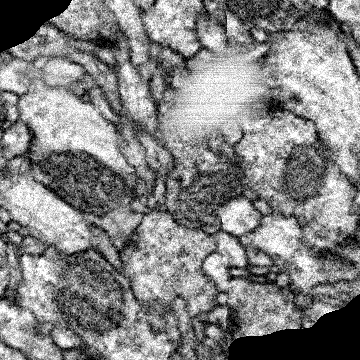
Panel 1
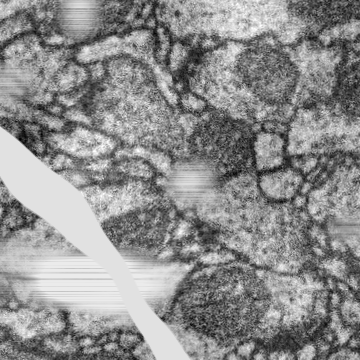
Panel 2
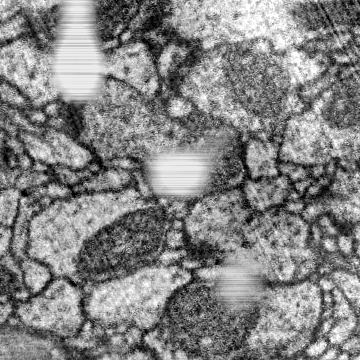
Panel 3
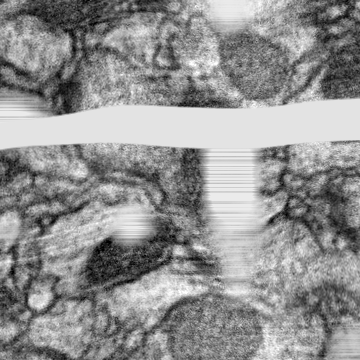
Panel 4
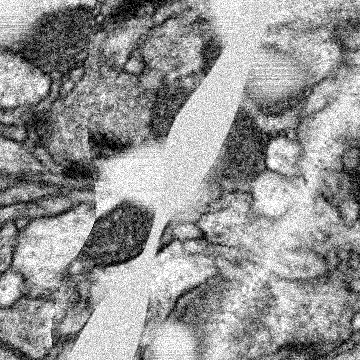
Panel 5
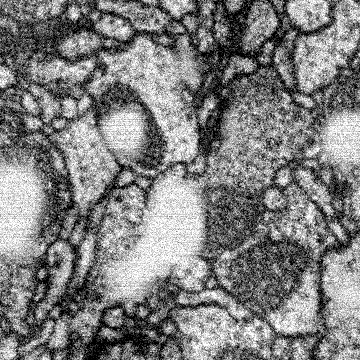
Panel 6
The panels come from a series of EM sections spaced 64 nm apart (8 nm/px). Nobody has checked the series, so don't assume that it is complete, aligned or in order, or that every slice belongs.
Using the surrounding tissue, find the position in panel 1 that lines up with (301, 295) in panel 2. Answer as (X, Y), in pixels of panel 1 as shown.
(146, 355)

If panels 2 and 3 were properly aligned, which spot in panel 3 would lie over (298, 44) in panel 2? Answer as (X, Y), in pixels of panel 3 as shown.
(286, 55)

